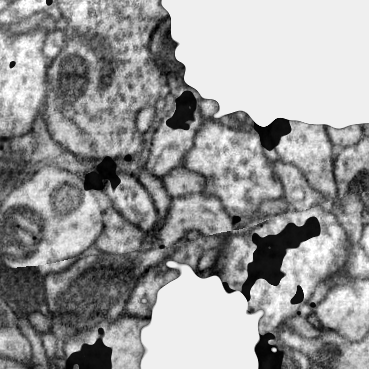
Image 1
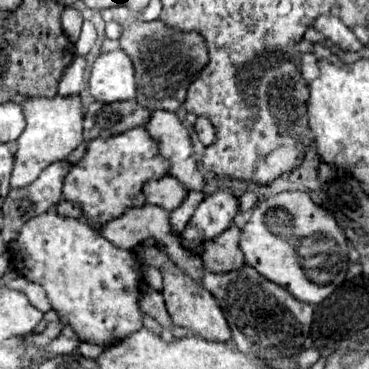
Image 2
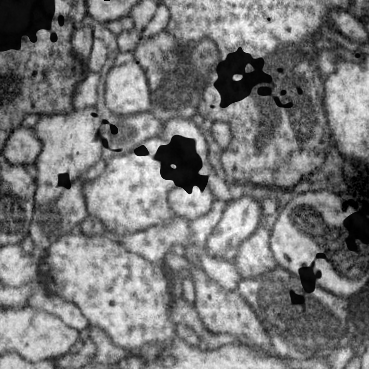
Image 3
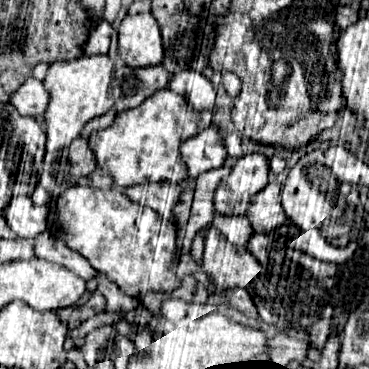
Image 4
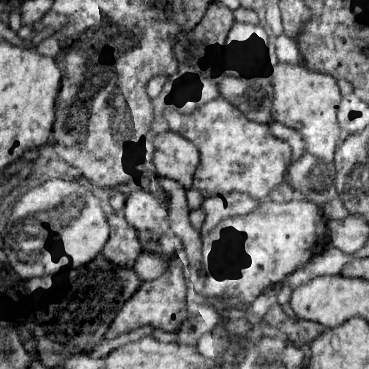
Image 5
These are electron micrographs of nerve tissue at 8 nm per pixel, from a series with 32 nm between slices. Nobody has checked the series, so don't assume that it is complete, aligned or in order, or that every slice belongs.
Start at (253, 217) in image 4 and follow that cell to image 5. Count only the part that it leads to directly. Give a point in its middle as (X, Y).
(124, 247)

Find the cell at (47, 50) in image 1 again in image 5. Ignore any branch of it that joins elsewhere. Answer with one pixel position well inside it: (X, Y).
(51, 47)

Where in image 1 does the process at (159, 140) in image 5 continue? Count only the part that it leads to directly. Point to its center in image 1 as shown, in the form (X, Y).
(180, 182)

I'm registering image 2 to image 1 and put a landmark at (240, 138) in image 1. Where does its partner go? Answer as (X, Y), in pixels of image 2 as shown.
(110, 143)

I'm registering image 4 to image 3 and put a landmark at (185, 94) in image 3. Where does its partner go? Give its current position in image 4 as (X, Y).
(198, 46)

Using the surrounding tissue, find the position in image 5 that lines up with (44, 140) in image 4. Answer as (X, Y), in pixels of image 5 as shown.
(336, 154)

